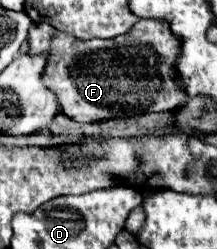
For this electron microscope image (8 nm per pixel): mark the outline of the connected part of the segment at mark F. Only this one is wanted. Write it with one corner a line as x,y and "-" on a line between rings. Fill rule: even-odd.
139,20
123,36
87,42
79,42
49,24
33,24
27,54
49,54
41,78
57,96
61,110
79,122
167,112
187,100
185,86
173,74
173,60
181,54
181,38
173,38
165,22

